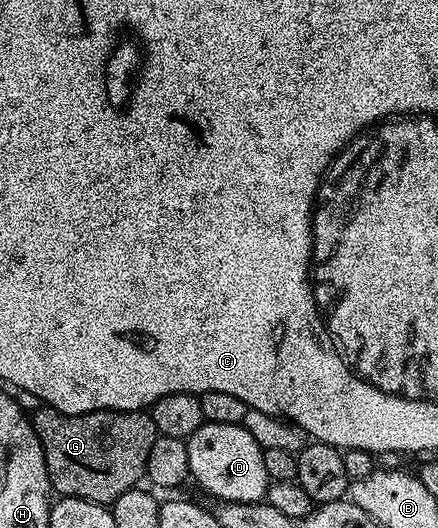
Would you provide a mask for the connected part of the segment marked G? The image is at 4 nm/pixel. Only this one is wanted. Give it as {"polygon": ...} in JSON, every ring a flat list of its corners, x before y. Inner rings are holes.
{"polygon":[[40,406,30,419,44,451,51,491,57,497,77,496,80,500,111,506,126,490,145,479,147,458,158,435,147,411,105,410,68,416,56,408]]}

